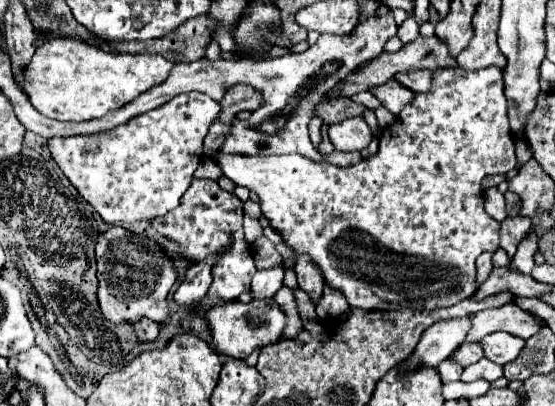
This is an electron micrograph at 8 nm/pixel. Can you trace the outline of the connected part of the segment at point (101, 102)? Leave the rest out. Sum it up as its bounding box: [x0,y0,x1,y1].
[25,39,175,121]

